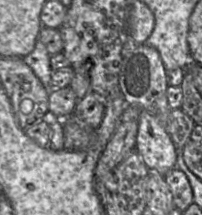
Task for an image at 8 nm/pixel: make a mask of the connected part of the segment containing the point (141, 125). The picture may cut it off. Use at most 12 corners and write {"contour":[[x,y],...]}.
{"contour":[[146,111],[138,120],[136,152],[164,176],[177,165],[165,128]]}

